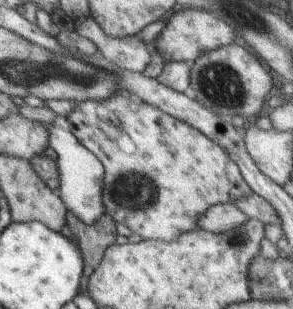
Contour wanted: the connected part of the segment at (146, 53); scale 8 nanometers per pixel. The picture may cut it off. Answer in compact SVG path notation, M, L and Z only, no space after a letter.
M78 17L76 19L76 30L79 35L86 36L86 38L95 44L102 58L120 70L128 70L128 72L142 74L152 60L153 52L149 45L147 45L149 43L148 40L142 41L135 35L130 35L129 37L110 37L108 34L105 34L104 30L102 30L102 28L91 18L84 21L84 18Z

